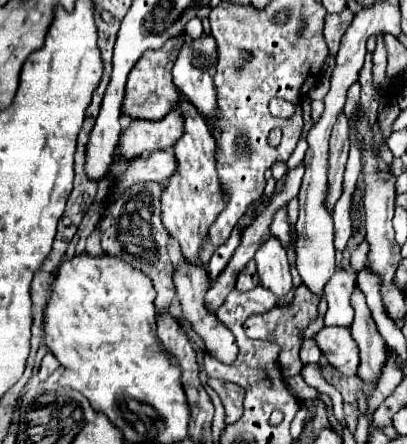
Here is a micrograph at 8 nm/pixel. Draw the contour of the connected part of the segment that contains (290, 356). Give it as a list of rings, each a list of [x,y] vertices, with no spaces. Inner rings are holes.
[[[303,283],[297,285],[293,291],[295,291],[295,297],[293,297],[293,301],[289,305],[273,307],[271,311],[267,311],[263,315],[251,315],[243,325],[247,337],[273,341],[273,343],[277,343],[281,347],[279,365],[281,365],[281,373],[283,373],[285,379],[299,375],[299,371],[303,367],[301,359],[299,359],[299,349],[301,349],[301,343],[303,343],[303,331],[309,327],[311,321],[315,321],[319,317],[319,311],[317,311],[319,297],[313,291],[309,291]]]

